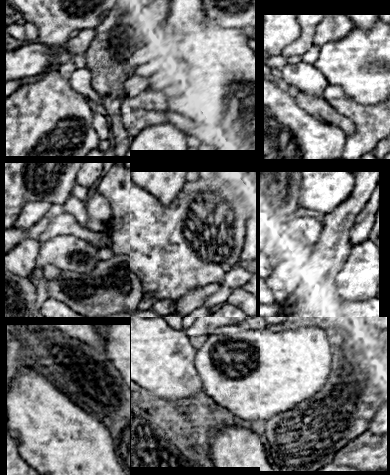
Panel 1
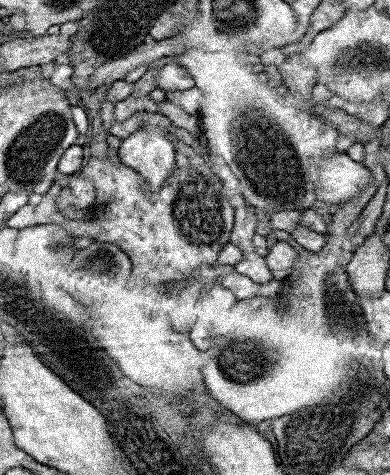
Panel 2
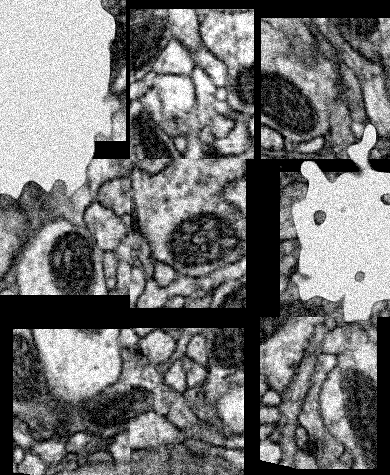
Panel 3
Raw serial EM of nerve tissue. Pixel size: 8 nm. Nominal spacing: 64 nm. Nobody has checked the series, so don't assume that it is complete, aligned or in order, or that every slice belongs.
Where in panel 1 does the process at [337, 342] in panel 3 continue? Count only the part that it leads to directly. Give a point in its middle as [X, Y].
[308, 79]

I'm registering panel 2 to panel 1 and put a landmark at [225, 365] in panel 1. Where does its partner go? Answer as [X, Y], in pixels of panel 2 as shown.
[229, 368]

